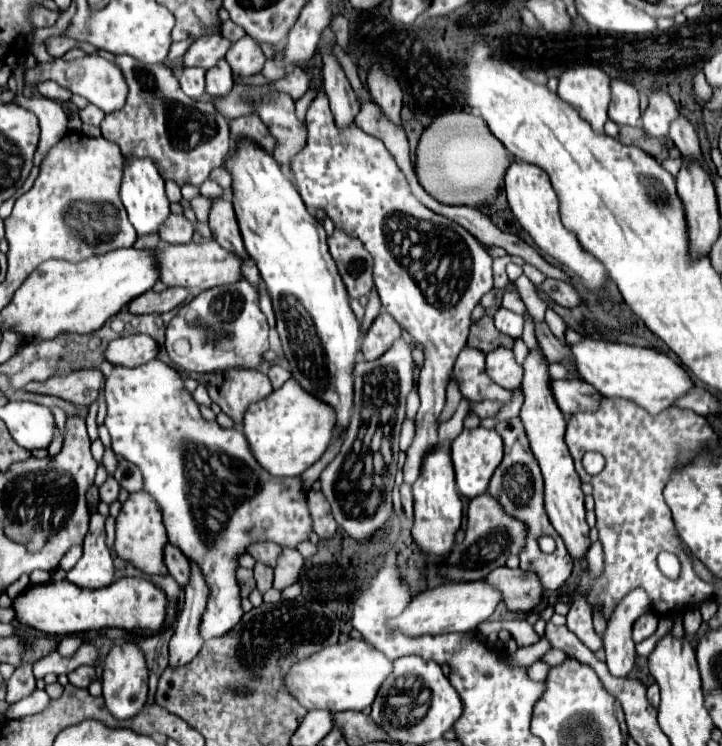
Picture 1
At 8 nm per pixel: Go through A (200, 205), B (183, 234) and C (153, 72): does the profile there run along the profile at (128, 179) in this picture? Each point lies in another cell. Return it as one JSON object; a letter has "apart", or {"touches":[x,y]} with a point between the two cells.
{"A":"apart","B":{"touches":[163,222]},"C":{"touches":[151,161]}}

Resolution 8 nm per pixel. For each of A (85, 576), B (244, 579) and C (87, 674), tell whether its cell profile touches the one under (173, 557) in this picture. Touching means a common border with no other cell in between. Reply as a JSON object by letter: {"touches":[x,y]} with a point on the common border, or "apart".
{"A":"apart","B":"apart","C":"apart"}

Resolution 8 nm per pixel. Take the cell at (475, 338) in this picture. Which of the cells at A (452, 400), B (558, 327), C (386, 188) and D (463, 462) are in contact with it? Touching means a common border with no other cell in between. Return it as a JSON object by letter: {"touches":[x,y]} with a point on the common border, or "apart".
{"A":"apart","B":"apart","C":{"touches":[468,333]},"D":"apart"}

